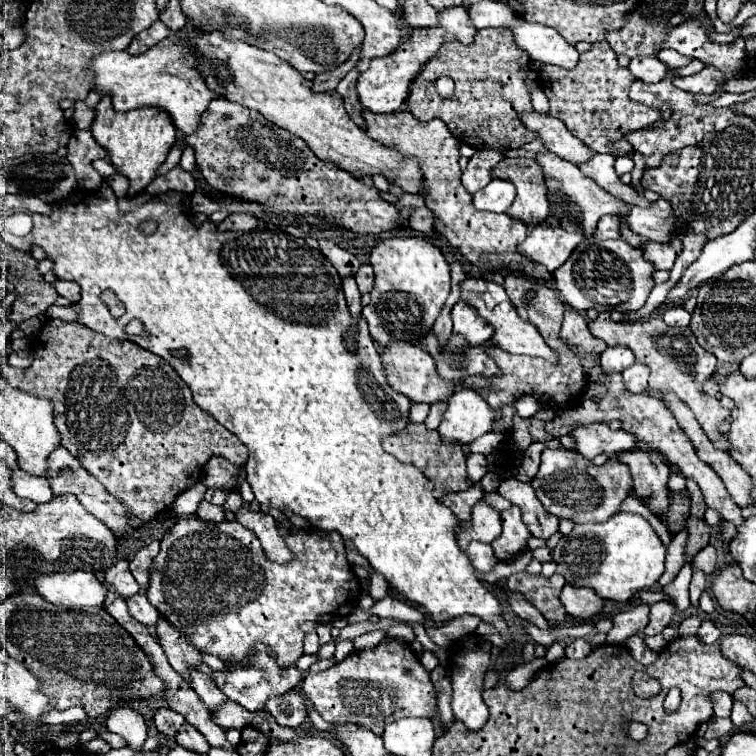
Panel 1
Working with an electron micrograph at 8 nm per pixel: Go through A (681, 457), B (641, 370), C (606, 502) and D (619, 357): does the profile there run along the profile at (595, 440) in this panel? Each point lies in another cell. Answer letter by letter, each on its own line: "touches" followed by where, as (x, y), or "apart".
A: touches (588, 424)
B: apart
C: touches (581, 454)
D: apart

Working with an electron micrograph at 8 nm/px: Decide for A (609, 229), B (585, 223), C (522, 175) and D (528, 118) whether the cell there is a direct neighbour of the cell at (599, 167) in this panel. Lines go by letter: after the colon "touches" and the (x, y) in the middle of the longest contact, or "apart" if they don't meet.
A: apart
B: touches (600, 186)
C: apart
D: touches (586, 160)

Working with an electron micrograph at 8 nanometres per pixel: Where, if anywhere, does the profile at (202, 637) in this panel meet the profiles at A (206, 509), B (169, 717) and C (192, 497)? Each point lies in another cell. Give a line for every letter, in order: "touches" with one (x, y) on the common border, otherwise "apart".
A: touches (209, 520)
B: apart
C: touches (185, 516)

